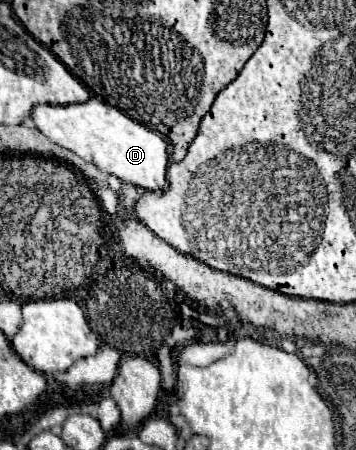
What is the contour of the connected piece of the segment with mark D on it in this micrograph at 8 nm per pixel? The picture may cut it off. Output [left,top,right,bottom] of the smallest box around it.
[33,98,169,192]

